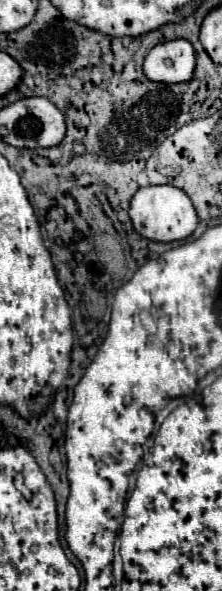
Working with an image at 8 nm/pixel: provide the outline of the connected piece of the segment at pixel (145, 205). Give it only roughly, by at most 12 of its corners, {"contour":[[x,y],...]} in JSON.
{"contour":[[146,186],[130,200],[148,240],[188,238],[198,216],[176,186]]}

